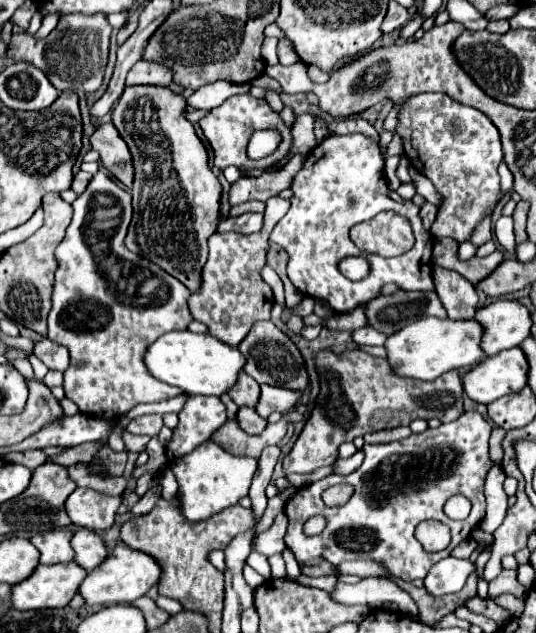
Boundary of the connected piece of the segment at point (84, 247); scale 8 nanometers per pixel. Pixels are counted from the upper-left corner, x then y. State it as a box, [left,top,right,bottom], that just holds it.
[48,169,192,419]

